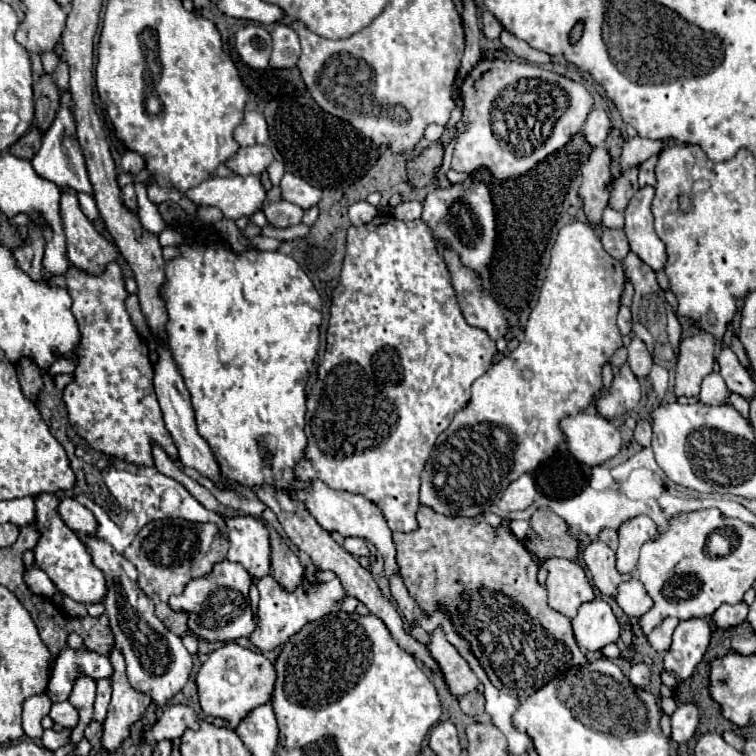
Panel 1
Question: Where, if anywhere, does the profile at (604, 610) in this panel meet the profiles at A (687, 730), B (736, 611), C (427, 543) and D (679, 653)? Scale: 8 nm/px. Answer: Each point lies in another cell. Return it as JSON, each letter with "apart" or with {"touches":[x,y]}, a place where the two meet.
{"A":"apart","B":"apart","C":{"touches":[575,637]},"D":"apart"}

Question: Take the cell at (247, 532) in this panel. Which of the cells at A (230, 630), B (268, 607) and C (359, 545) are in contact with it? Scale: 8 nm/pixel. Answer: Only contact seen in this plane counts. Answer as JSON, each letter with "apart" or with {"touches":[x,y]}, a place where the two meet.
{"A":{"touches":[243,567]},"B":{"touches":[262,577]},"C":"apart"}

